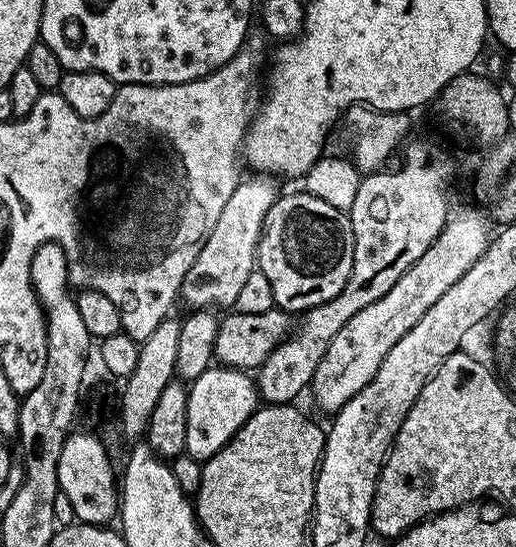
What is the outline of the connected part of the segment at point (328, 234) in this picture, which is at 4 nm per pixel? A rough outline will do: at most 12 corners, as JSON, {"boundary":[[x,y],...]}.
{"boundary":[[307,191],[266,211],[256,267],[299,315],[346,287],[347,212]]}

